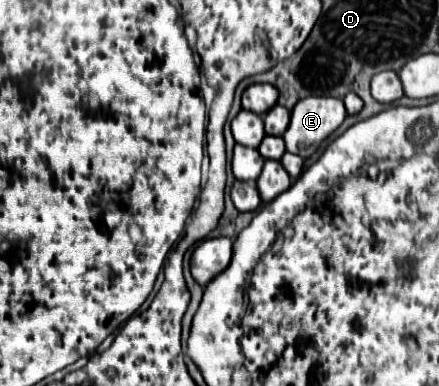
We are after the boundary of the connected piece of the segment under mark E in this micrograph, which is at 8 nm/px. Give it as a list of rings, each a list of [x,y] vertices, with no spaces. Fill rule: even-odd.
[[[309,96],[291,110],[291,124],[283,134],[287,152],[301,158],[315,154],[319,144],[331,136],[347,118],[343,100],[331,96]]]

